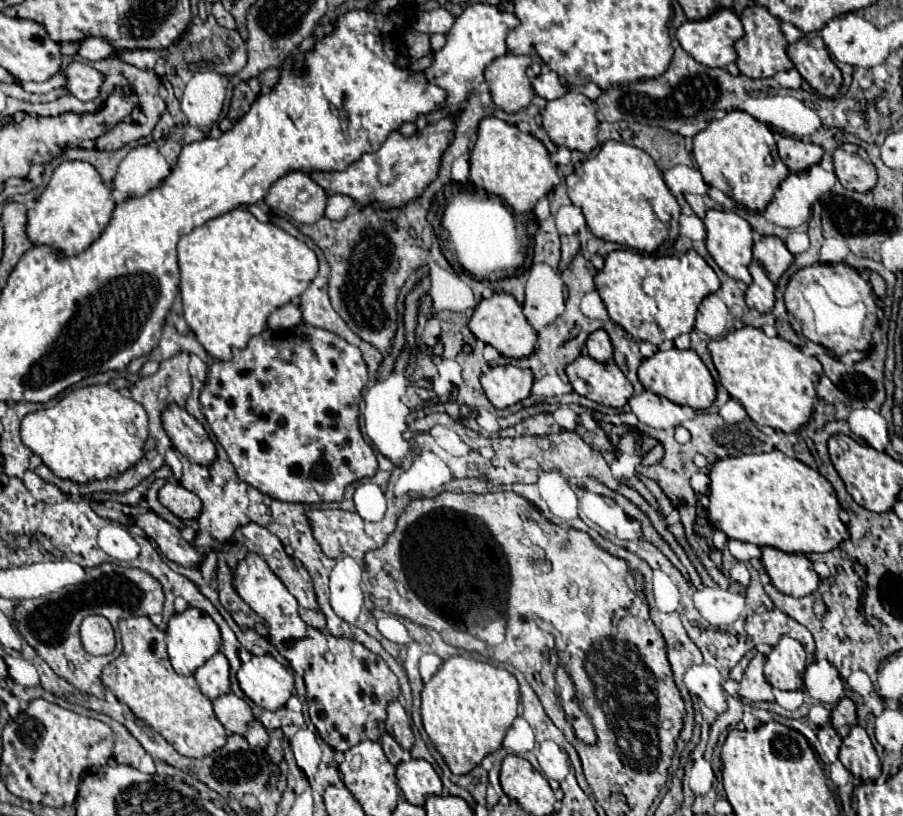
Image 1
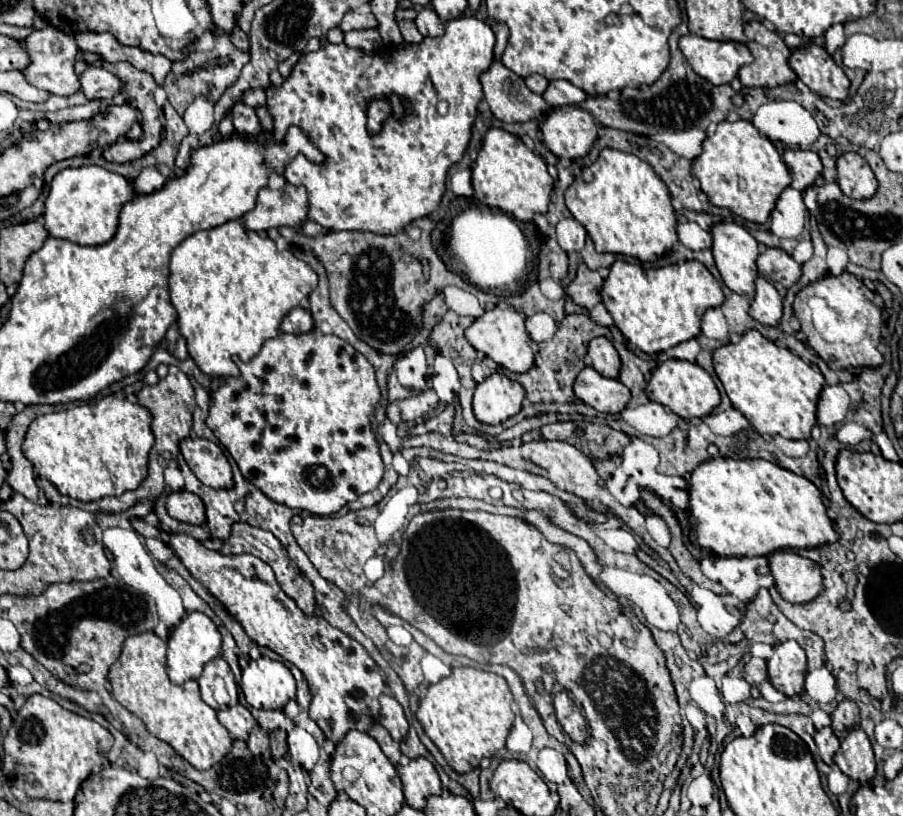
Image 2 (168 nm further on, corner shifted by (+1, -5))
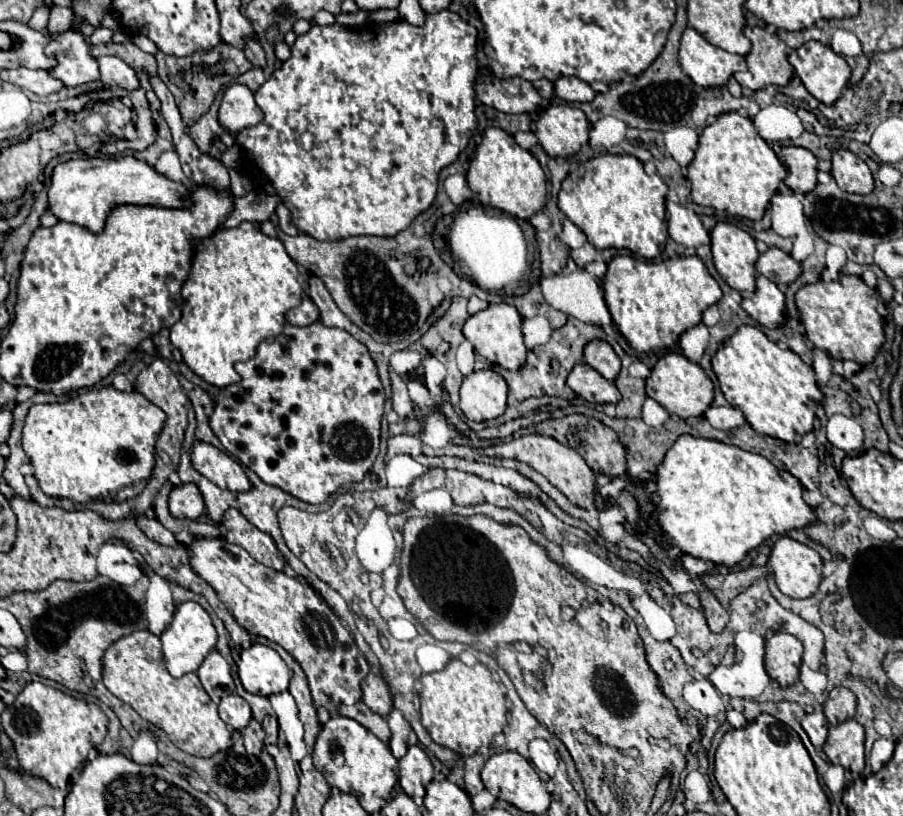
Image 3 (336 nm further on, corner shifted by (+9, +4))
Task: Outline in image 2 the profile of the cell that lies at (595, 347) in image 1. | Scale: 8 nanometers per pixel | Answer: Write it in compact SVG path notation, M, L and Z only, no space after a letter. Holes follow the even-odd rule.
M595 337L595 341L589 343L587 355L593 363L593 369L599 371L605 377L617 377L619 375L619 355L613 347L613 343L607 337Z

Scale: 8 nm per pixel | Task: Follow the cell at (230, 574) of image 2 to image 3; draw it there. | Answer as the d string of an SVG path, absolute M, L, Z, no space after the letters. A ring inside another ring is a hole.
M197 538L193 544L187 546L189 554L191 554L191 566L193 570L209 584L215 588L217 596L225 602L225 606L229 608L229 612L235 616L235 620L249 632L255 636L265 636L271 642L277 642L279 646L283 646L305 670L309 686L311 686L311 694L315 700L315 706L325 704L333 716L337 716L337 704L339 702L359 702L361 700L361 674L369 672L369 664L365 660L365 656L361 656L361 652L357 650L357 644L351 636L351 632L339 622L339 618L333 614L333 610L327 606L327 602L311 588L301 584L297 578L267 568L263 564L259 564L255 558L251 558L251 554L247 550L243 550L237 544L231 544L223 538Z

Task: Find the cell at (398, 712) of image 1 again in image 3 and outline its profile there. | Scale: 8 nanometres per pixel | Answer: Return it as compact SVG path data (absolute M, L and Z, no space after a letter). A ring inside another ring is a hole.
M369 672L367 678L361 682L361 692L363 692L363 702L373 712L381 714L383 718L389 716L389 712L393 710L393 700L391 700L387 682L379 674Z

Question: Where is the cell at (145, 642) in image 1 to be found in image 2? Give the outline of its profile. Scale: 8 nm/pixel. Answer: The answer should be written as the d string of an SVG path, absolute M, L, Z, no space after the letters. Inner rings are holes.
M139 633L127 637L121 657L109 669L111 695L131 713L135 713L151 735L169 743L185 761L197 769L209 769L231 751L231 735L217 721L211 709L199 695L197 681L175 685L165 671L165 641L155 633Z

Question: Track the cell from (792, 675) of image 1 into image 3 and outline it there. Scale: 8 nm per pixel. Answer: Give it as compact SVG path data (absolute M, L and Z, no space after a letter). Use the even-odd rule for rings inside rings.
M775 632L767 638L765 668L779 686L791 686L799 680L799 666L803 658L803 644L787 632Z

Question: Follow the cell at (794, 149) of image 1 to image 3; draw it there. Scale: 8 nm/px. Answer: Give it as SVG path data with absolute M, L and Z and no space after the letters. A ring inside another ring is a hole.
M785 146L779 154L779 160L789 170L785 184L793 192L807 194L815 188L815 184L817 184L817 158L807 148Z

